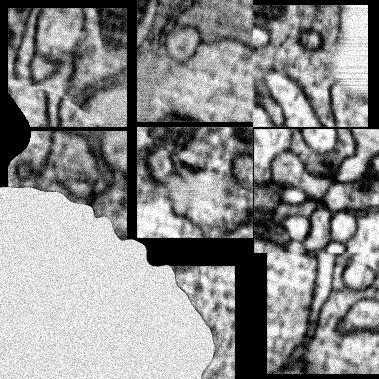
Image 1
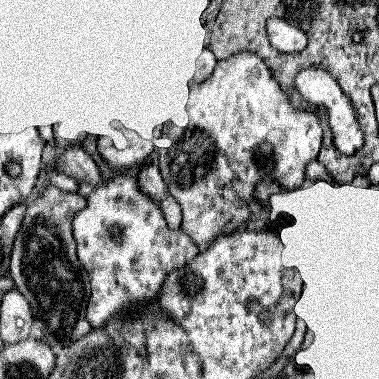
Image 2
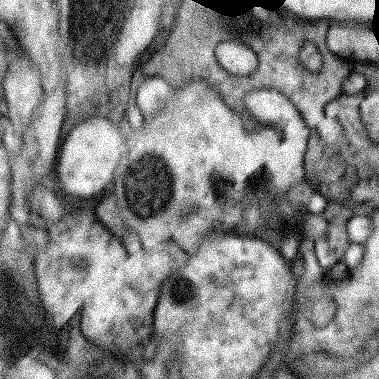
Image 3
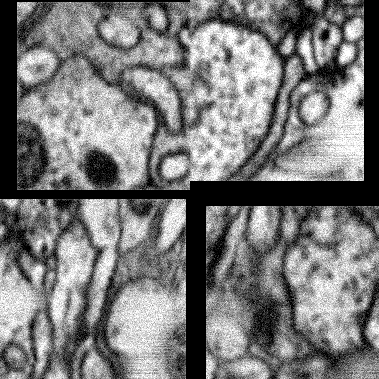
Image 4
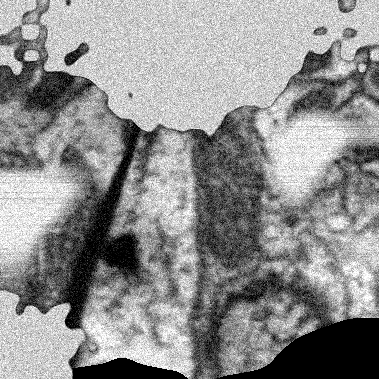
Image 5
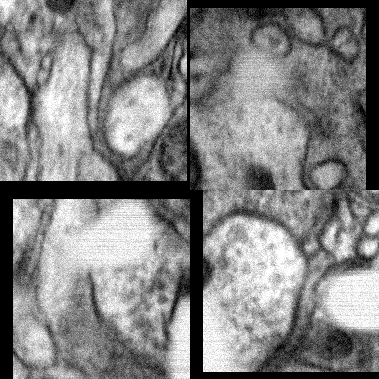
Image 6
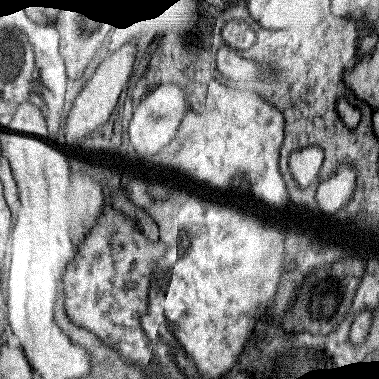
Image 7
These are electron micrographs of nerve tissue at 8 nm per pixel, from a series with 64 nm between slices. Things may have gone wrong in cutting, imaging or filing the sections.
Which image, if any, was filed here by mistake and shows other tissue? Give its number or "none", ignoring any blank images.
5

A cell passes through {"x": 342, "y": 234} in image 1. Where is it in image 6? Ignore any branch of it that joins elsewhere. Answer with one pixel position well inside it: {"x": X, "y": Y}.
{"x": 376, "y": 223}

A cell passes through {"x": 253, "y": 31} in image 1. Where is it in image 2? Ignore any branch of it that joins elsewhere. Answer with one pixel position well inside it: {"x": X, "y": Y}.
{"x": 284, "y": 37}

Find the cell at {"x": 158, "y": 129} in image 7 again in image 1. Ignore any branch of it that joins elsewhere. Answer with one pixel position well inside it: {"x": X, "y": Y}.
{"x": 182, "y": 44}

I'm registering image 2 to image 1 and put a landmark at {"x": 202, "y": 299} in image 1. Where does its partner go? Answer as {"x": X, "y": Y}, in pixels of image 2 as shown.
{"x": 225, "y": 284}

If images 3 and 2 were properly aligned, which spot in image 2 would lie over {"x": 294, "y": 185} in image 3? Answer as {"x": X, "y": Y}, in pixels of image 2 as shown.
{"x": 306, "y": 182}

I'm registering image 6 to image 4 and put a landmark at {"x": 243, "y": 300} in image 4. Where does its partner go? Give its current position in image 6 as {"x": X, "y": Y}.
{"x": 48, "y": 301}

